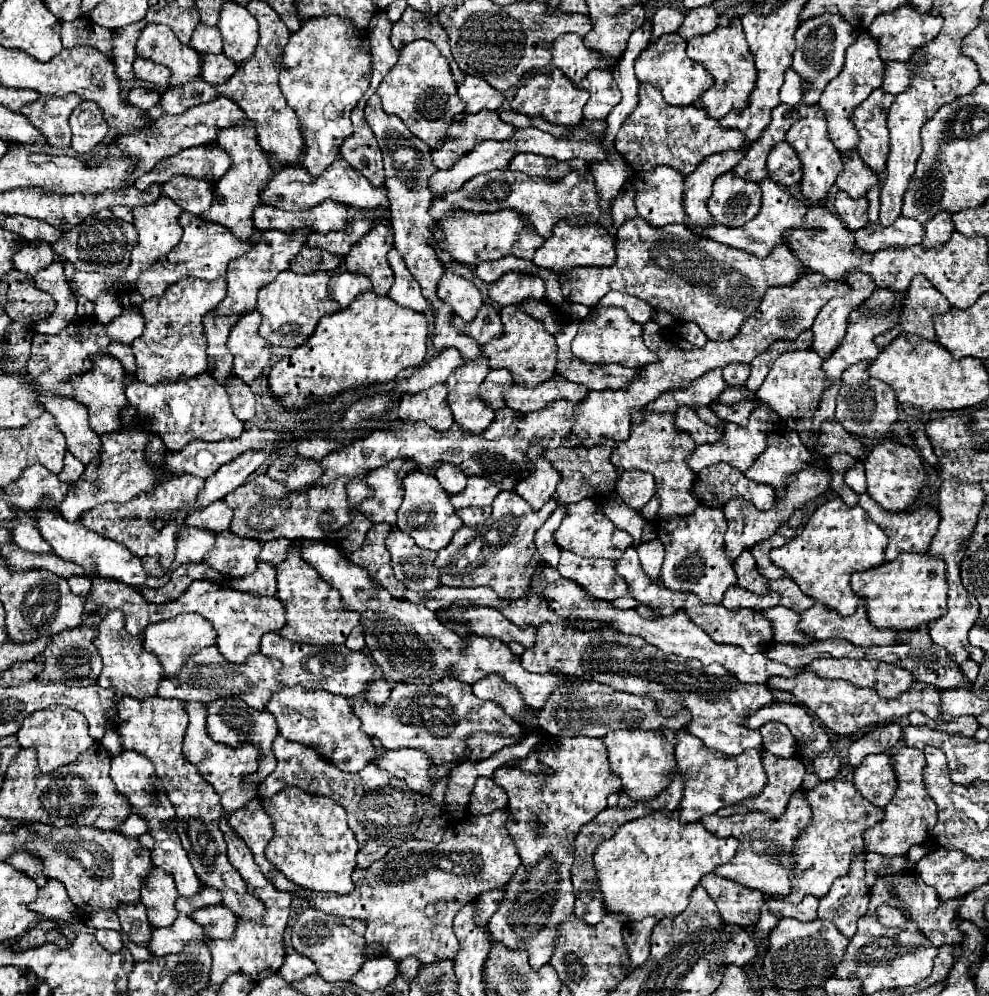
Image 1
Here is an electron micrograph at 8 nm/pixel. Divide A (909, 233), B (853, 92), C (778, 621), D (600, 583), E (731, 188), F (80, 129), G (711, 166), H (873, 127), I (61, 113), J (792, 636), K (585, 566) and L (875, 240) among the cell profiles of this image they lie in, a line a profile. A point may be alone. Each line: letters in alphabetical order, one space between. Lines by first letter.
A L
B
C J
D K
E
F
G
H
I

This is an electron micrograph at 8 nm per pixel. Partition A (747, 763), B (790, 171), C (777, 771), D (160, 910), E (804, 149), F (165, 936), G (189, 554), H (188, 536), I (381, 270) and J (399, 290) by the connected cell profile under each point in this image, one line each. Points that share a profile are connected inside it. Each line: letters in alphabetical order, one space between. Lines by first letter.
A
B
C
D
E
F
G H
I
J

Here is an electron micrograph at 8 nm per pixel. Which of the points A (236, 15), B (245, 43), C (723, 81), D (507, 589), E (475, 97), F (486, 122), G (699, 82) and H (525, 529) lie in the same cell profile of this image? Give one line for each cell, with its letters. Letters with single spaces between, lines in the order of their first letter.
A B
C
D H
E
F
G

